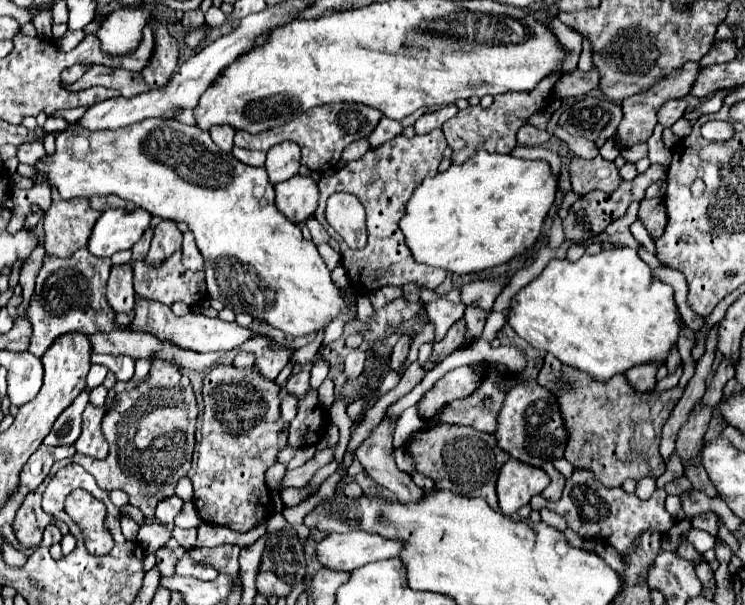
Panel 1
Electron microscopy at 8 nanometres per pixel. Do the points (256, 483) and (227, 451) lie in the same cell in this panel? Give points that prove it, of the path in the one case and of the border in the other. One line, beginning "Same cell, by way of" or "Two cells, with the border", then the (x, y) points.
Same cell, by way of (259, 480), (255, 469)

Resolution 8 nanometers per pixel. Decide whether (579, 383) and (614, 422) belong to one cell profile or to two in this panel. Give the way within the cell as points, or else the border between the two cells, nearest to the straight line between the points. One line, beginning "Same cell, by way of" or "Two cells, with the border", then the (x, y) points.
Same cell, by way of (590, 399), (612, 423)

